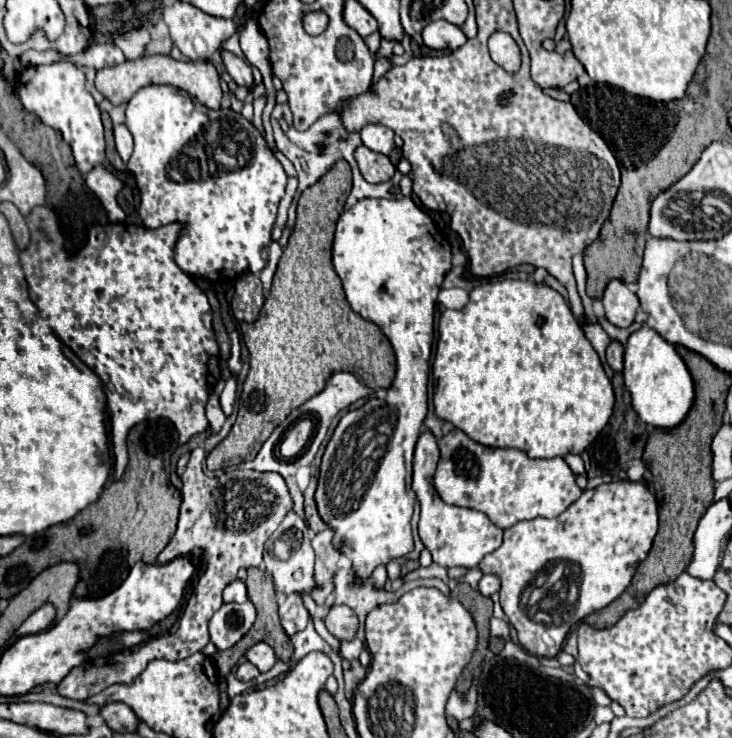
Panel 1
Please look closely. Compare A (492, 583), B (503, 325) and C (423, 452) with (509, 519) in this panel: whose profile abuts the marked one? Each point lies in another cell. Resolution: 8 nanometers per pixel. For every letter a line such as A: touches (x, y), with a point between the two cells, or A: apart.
A: apart
B: touches (506, 447)
C: touches (456, 504)

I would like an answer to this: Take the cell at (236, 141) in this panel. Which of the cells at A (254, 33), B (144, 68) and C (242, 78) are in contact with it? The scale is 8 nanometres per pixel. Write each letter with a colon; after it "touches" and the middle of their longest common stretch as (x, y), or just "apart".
A: touches (275, 156)
B: touches (177, 88)
C: apart

